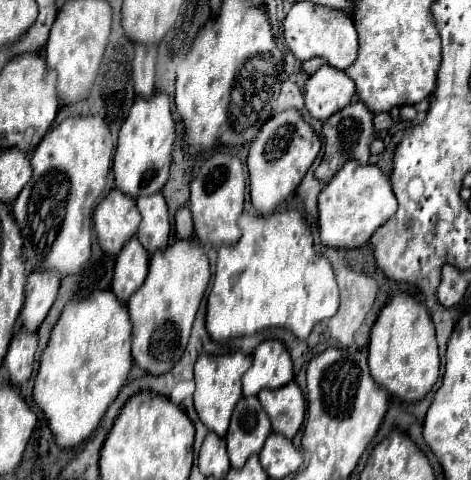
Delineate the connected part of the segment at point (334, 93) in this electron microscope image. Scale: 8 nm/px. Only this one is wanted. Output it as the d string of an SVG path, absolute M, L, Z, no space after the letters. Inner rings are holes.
M322 65L306 81L306 109L314 119L326 121L330 115L334 115L350 103L354 89L356 87L346 71L336 71L336 67Z

